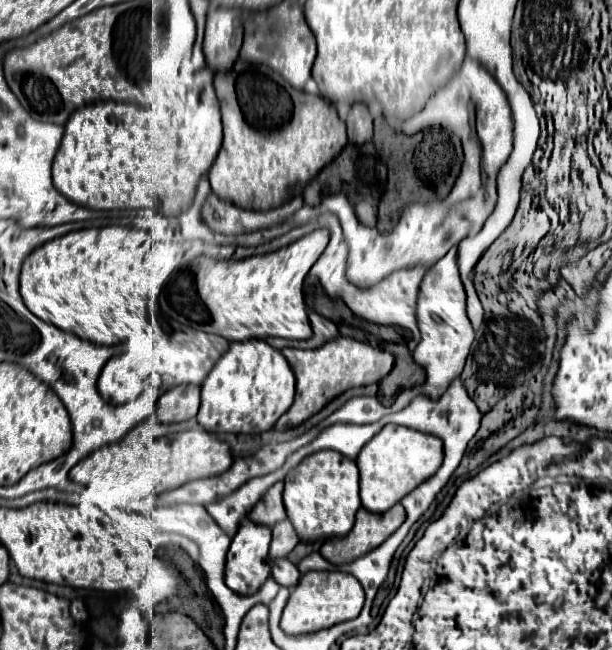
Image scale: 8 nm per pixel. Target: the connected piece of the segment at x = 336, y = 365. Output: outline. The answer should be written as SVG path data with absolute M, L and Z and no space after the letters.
M337 336L337 338L325 342L321 348L315 348L315 350L283 348L281 354L287 358L291 370L295 372L297 394L295 394L293 406L277 420L275 430L287 430L287 428L299 426L309 416L317 414L335 396L343 394L349 388L379 382L393 368L393 356L389 352L373 348L373 346L359 342L359 340L353 340L353 338L345 338L345 336Z

